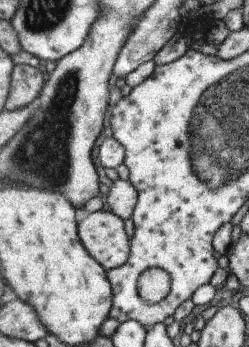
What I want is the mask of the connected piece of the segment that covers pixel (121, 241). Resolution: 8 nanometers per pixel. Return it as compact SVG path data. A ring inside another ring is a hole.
M111 211L84 213L77 219L76 231L83 248L105 271L125 264L130 242L123 230L123 220Z

